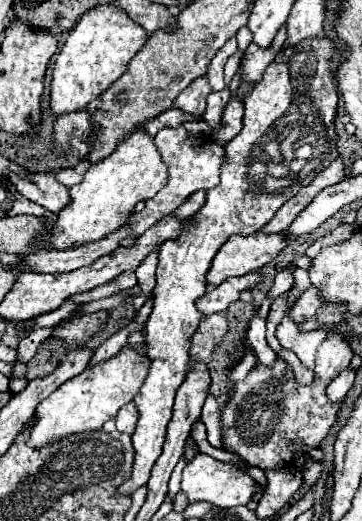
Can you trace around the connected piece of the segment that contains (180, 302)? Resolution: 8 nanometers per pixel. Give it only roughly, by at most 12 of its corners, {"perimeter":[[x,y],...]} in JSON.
{"perimeter":[[328,37],[248,89],[222,183],[158,255],[134,403],[146,485],[188,373],[206,273],[336,155]]}

